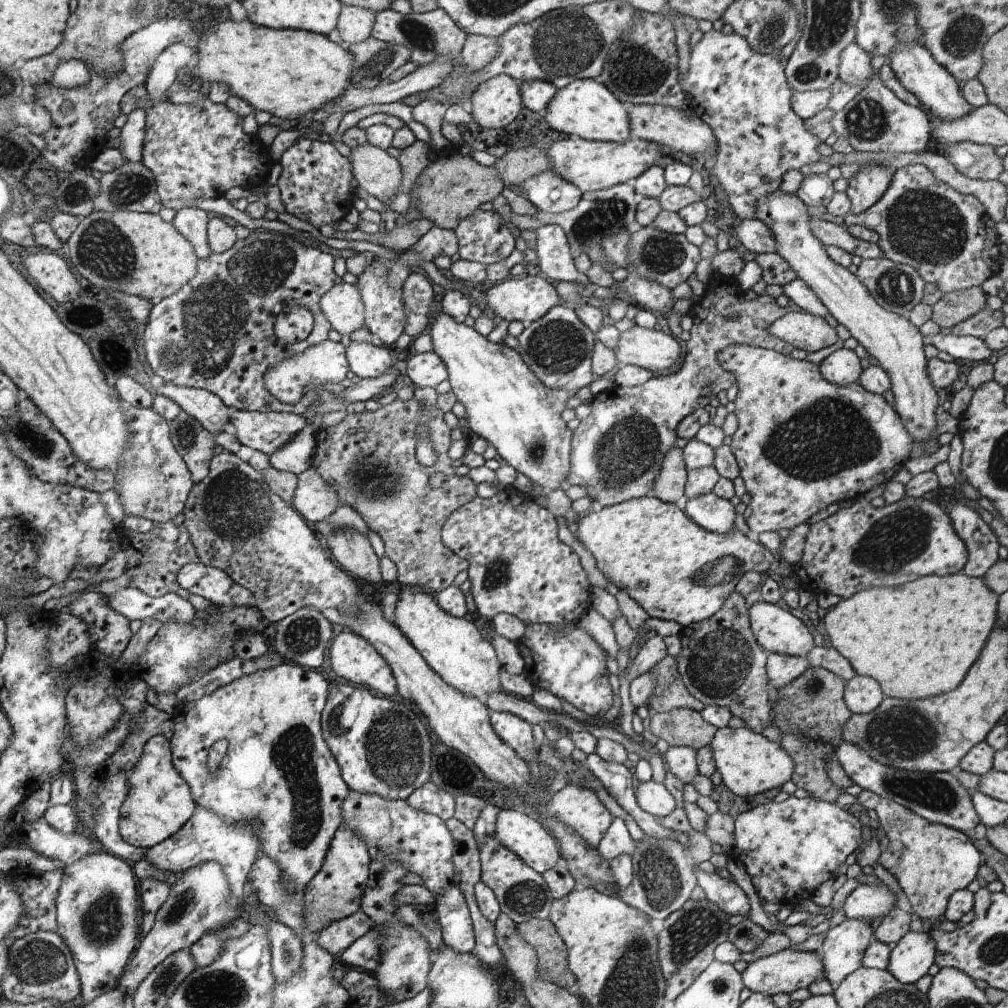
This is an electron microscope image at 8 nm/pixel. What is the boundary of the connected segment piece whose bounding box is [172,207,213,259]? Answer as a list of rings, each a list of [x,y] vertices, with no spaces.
[[[186,207],[179,210],[173,218],[176,230],[192,244],[196,257],[209,257],[213,250],[207,239],[208,214],[198,207]]]

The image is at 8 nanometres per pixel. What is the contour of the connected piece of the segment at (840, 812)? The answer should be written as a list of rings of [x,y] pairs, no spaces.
[[[791,795],[782,802],[771,801],[758,805],[735,818],[734,850],[730,857],[744,865],[764,903],[779,901],[795,907],[810,899],[821,884],[834,880],[838,876],[836,870],[840,864],[859,846],[864,846],[862,827],[858,817],[852,816],[836,803]]]

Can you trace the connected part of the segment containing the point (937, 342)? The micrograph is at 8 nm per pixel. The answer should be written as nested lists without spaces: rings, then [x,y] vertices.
[[[939,333],[925,340],[930,340],[939,351],[948,352],[956,360],[982,362],[982,360],[989,360],[990,356],[994,354],[993,350],[980,337],[958,336],[954,333],[943,335]]]

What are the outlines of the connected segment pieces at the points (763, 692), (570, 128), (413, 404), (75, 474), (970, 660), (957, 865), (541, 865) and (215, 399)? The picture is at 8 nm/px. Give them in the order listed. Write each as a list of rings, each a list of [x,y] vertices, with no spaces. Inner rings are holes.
[[[732,591],[723,607],[710,618],[692,623],[681,628],[679,639],[681,649],[676,656],[677,667],[688,689],[688,692],[705,705],[727,706],[733,716],[738,716],[746,722],[747,727],[760,733],[762,728],[772,724],[772,704],[768,699],[768,681],[766,678],[766,659],[769,652],[763,649],[756,640],[750,624],[749,609],[745,598],[738,592]]]
[[[574,79],[566,87],[557,89],[542,115],[542,122],[548,122],[552,130],[564,132],[591,141],[624,142],[632,136],[631,121],[626,110],[607,85],[594,79]]]
[[[397,398],[394,402],[380,407],[376,411],[365,410],[361,413],[351,412],[339,424],[321,429],[319,435],[317,436],[315,455],[312,460],[312,468],[316,468],[316,470],[320,472],[320,474],[324,476],[324,478],[328,480],[328,482],[332,484],[332,486],[336,488],[337,492],[340,494],[340,505],[350,505],[351,507],[354,507],[356,512],[360,514],[369,528],[376,531],[380,538],[384,541],[385,556],[390,558],[390,560],[392,560],[392,562],[394,562],[397,566],[397,580],[404,586],[427,588],[430,592],[443,591],[445,588],[450,587],[453,584],[454,578],[456,578],[458,572],[462,572],[462,570],[466,570],[468,568],[467,560],[458,557],[458,555],[454,554],[454,552],[442,543],[440,531],[442,530],[442,526],[444,526],[444,522],[448,520],[448,516],[450,516],[452,512],[458,511],[463,504],[466,504],[477,497],[476,485],[472,482],[472,479],[468,475],[456,475],[456,472],[454,471],[455,468],[452,467],[453,460],[448,456],[449,446],[452,444],[452,438],[450,437],[451,428],[445,424],[444,414],[445,412],[442,412],[442,410],[440,410],[437,406],[432,408],[425,407],[415,398],[407,401],[402,401]],[[424,426],[427,430],[426,438],[428,438],[432,448],[434,448],[434,451],[437,453],[437,461],[432,466],[422,466],[418,461],[416,461],[418,457],[415,455],[415,451],[418,450],[420,440],[420,436],[417,431],[419,430],[419,427]],[[435,472],[443,472],[445,476],[443,483],[438,488],[432,487],[430,482],[428,482],[430,476],[432,476]]]
[[[33,400],[19,401],[17,409],[2,420],[1,430],[8,436],[8,444],[12,444],[12,452],[20,457],[30,468],[30,473],[36,475],[41,481],[53,485],[72,485],[84,488],[90,492],[101,493],[114,488],[115,480],[110,470],[100,470],[92,467],[88,462],[81,461],[71,448],[71,443],[52,424],[52,421],[34,404]]]
[[[962,571],[953,575],[938,576],[928,575],[919,579],[904,583],[899,587],[872,587],[861,590],[847,599],[842,599],[837,605],[828,608],[824,615],[825,628],[830,644],[850,662],[858,675],[864,675],[876,680],[881,686],[885,697],[893,699],[925,699],[940,693],[950,692],[964,680],[968,669],[974,664],[980,652],[988,640],[990,631],[997,621],[997,604],[999,596],[993,593],[985,584],[982,577],[971,577]]]
[[[864,789],[855,797],[864,808],[872,808],[876,812],[878,822],[886,830],[888,841],[879,863],[898,880],[914,910],[914,917],[920,918],[922,922],[928,920],[925,924],[931,928],[932,923],[945,914],[952,894],[966,889],[976,878],[984,862],[984,854],[976,849],[966,833],[923,819],[918,813],[893,800],[880,798]]]
[[[519,808],[498,813],[494,836],[540,874],[560,860],[554,837]]]
[[[165,382],[158,392],[176,402],[186,414],[195,418],[213,435],[229,427],[230,409],[216,394],[196,387],[181,387]]]

